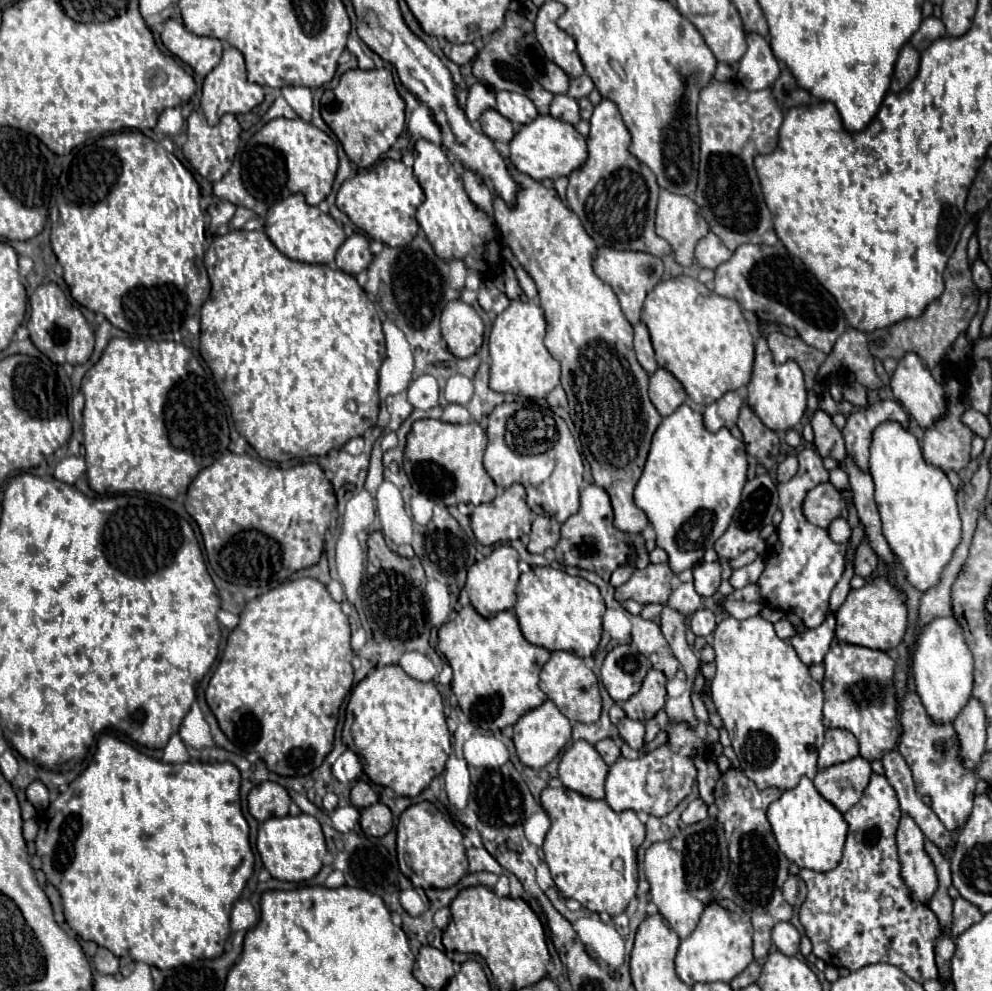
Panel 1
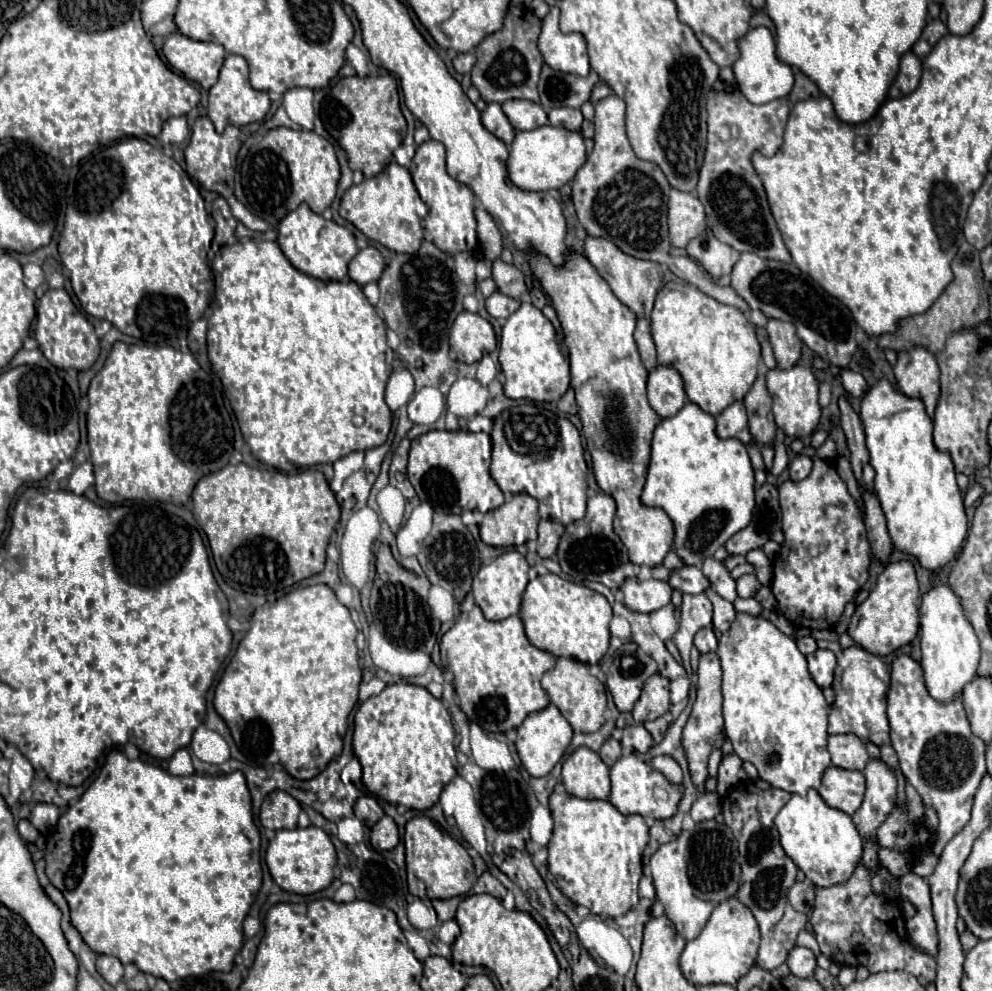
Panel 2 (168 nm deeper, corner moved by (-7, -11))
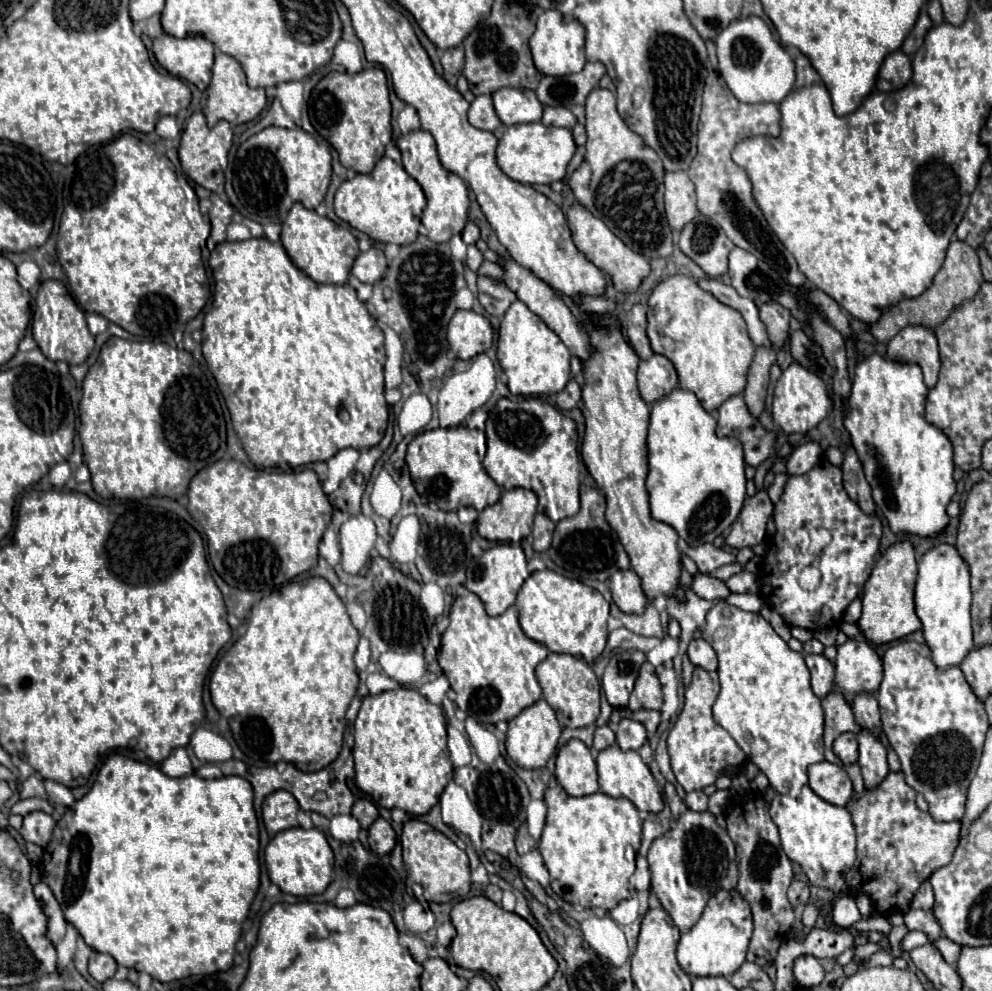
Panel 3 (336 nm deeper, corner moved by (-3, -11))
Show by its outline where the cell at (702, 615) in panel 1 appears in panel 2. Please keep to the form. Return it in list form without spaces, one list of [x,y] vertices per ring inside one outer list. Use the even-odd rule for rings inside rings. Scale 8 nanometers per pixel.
[[[702,628],[700,632],[696,632],[694,636],[694,644],[700,652],[716,652],[716,646],[718,646],[718,640],[716,640],[716,634],[712,628]]]

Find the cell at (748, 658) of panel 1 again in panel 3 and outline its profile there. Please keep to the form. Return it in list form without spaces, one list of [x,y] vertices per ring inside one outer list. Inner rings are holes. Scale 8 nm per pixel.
[[[716,602],[708,612],[704,638],[716,650],[720,662],[720,694],[714,704],[716,722],[730,732],[730,736],[746,752],[748,760],[768,776],[770,786],[776,788],[778,794],[798,796],[802,786],[808,784],[808,766],[824,760],[824,710],[820,706],[820,698],[810,688],[810,670],[804,656],[790,650],[760,614],[744,612],[726,602]]]

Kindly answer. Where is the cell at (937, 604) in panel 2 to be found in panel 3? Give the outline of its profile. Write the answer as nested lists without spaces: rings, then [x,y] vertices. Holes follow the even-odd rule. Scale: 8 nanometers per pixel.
[[[950,544],[932,546],[918,564],[916,580],[916,614],[922,622],[926,644],[932,650],[932,660],[938,668],[960,666],[972,642],[970,624],[970,570],[966,560]]]

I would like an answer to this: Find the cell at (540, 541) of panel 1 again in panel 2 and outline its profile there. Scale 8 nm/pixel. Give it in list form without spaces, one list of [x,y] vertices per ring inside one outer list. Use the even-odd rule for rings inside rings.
[[[542,520],[538,526],[538,556],[552,558],[556,554],[562,534],[564,534],[564,526],[560,522]]]

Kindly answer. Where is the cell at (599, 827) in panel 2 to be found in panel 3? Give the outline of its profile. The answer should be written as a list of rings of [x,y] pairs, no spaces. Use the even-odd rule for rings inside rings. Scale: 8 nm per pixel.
[[[560,784],[546,788],[544,802],[548,814],[538,848],[550,872],[554,894],[570,904],[578,902],[584,908],[610,912],[620,900],[630,896],[628,880],[634,870],[624,850],[628,844],[632,844],[634,850],[640,848],[642,820],[636,806],[628,798],[612,798],[604,792],[574,798],[568,796]]]

